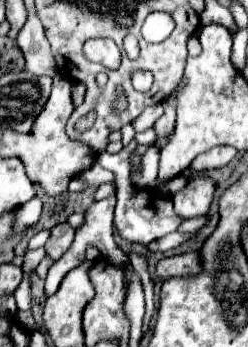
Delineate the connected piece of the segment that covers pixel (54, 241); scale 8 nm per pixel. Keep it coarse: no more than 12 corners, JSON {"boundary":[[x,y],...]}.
{"boundary":[[57,223],[45,243],[53,261],[71,247],[75,229]]}

